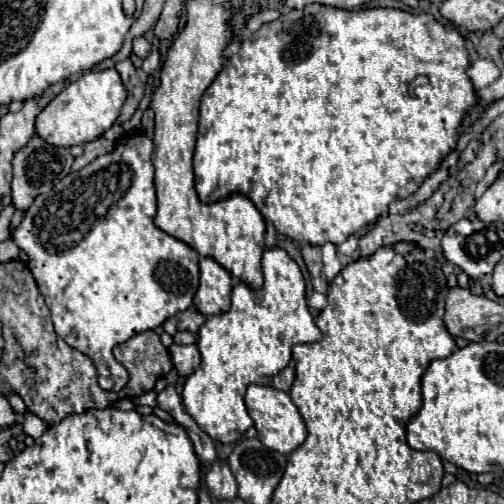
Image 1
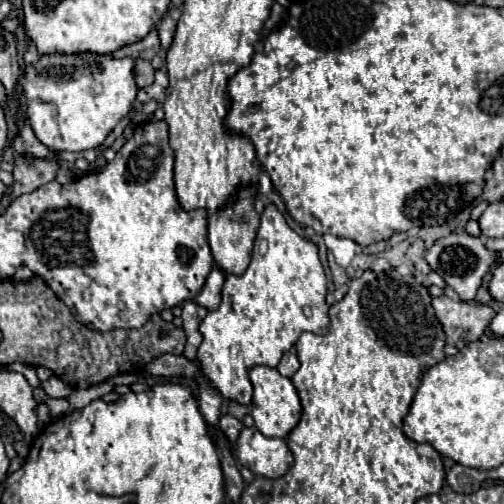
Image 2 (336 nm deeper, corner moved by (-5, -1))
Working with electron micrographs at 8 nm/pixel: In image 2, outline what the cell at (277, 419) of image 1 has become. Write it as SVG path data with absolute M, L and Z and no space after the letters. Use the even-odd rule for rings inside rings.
M252 367L250 369L250 381L254 385L254 395L252 395L252 417L256 427L260 429L260 433L264 433L266 437L288 437L288 433L296 427L296 423L300 421L302 415L302 405L300 405L300 397L296 393L296 387L292 385L292 381L288 377L282 377L278 373L278 369L272 367Z

